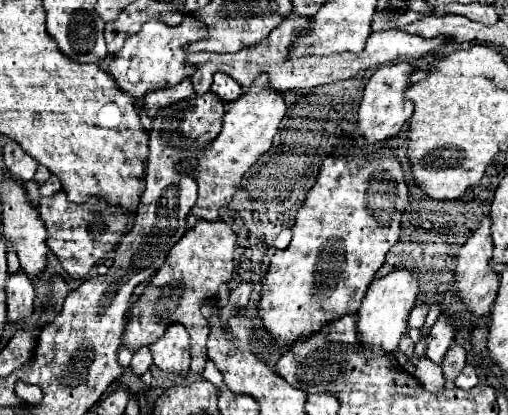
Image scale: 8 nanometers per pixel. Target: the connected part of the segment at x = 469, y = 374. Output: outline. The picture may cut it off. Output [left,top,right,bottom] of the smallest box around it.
[453,364,479,388]

